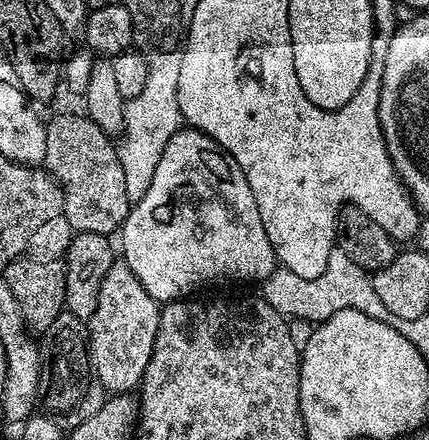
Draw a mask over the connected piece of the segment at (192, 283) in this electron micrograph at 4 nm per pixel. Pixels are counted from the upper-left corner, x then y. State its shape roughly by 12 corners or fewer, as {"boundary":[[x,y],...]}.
{"boundary":[[168,138],[122,223],[159,302],[276,267],[240,166]]}

